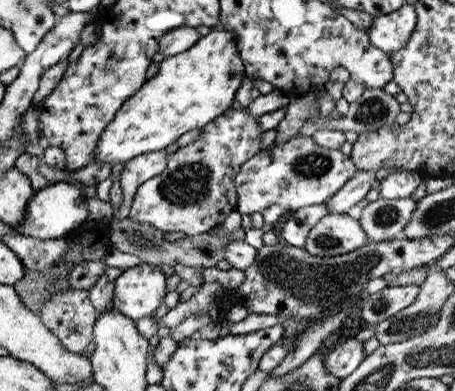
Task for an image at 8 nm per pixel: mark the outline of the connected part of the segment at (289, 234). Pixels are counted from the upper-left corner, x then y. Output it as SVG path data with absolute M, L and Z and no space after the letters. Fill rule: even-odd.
M324 203L294 210L285 222L278 225L279 238L289 246L302 248L309 229L327 213Z

